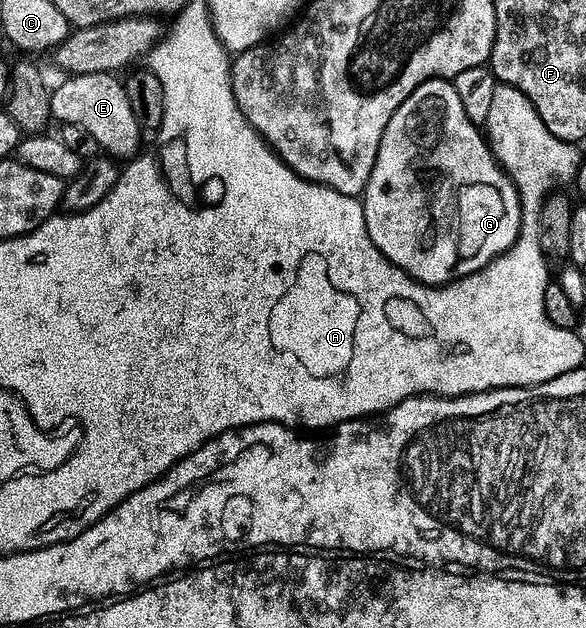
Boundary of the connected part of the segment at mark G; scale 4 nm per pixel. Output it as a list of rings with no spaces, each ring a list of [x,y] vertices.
[[[429,80],[423,86],[419,86],[419,90],[415,90],[415,94],[411,94],[411,98],[407,98],[407,102],[399,106],[395,118],[391,118],[391,126],[387,126],[387,134],[383,134],[383,142],[379,146],[377,165],[363,193],[363,207],[367,218],[367,234],[371,242],[375,242],[377,249],[396,268],[402,268],[412,280],[425,284],[429,288],[440,288],[443,284],[452,284],[457,277],[474,276],[476,272],[483,271],[488,264],[495,262],[502,254],[510,252],[521,236],[523,219],[521,194],[502,168],[501,163],[497,161],[497,157],[494,156],[486,133],[478,125],[473,124],[471,118],[467,118],[467,110],[463,110],[463,101],[460,100],[453,83],[447,80]]]

